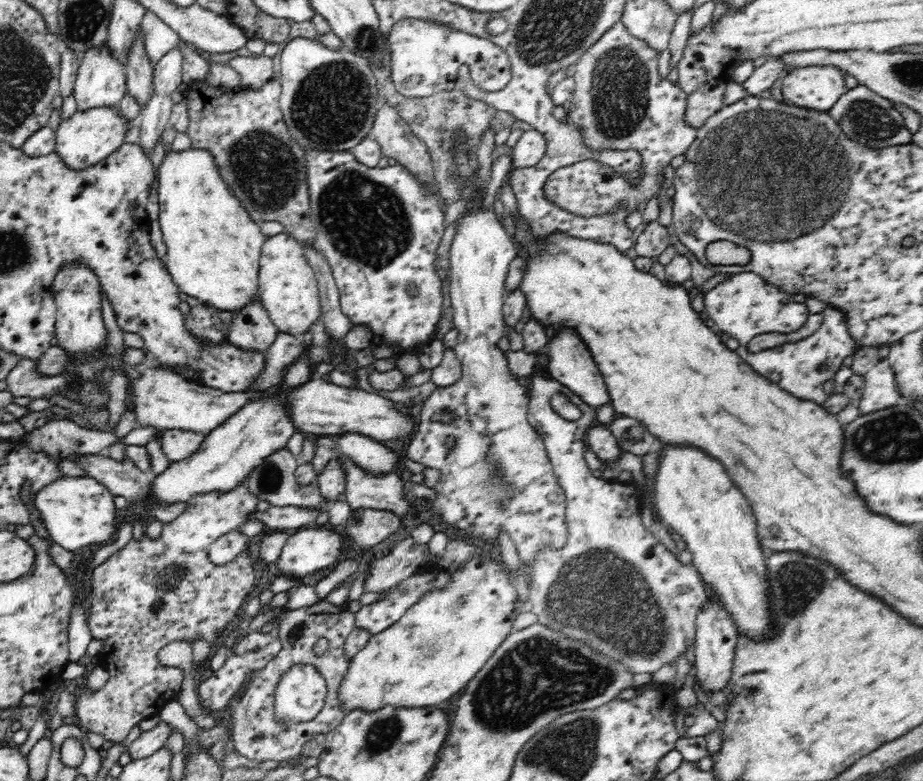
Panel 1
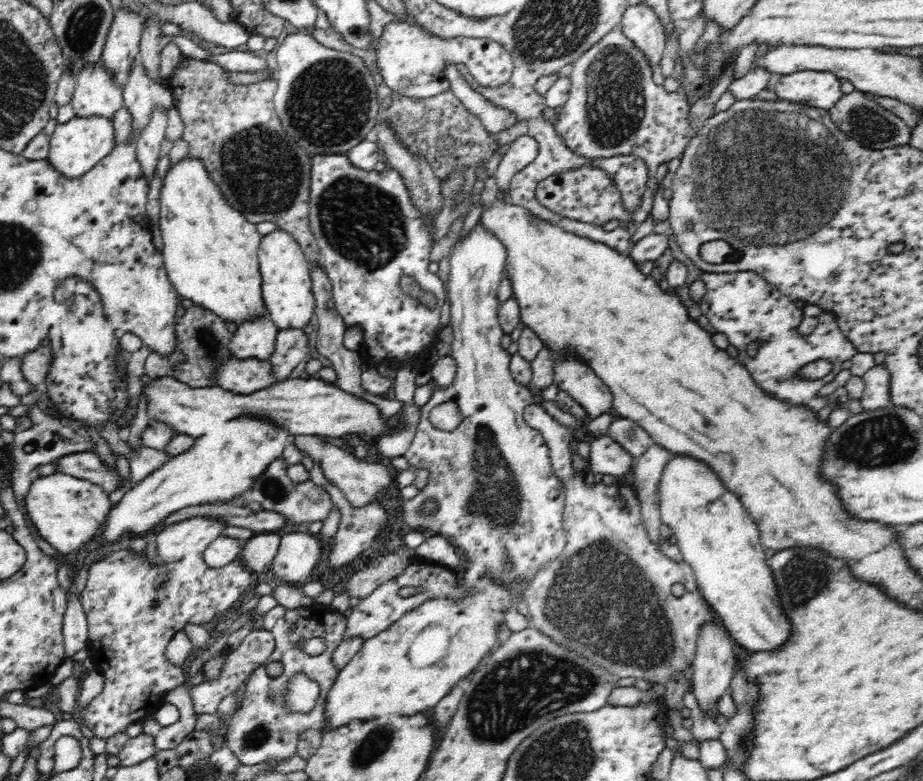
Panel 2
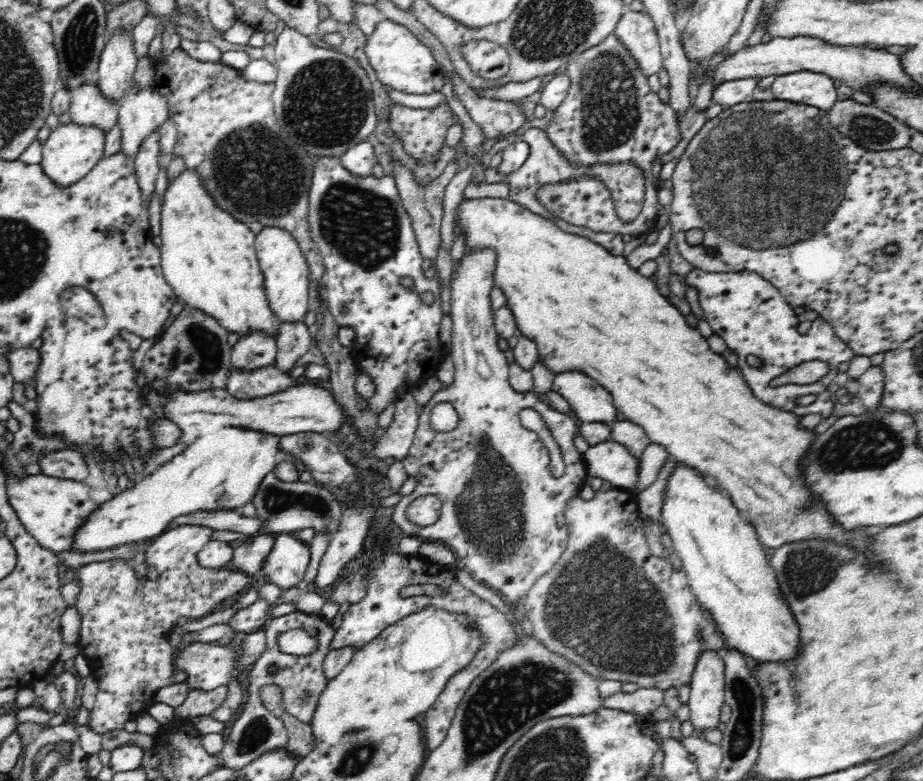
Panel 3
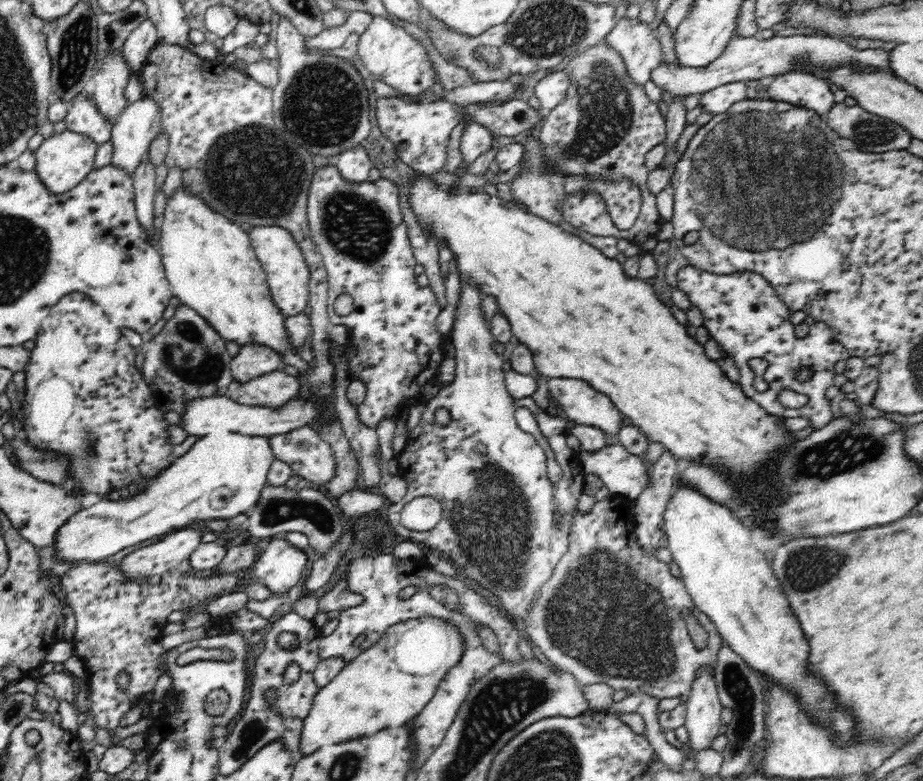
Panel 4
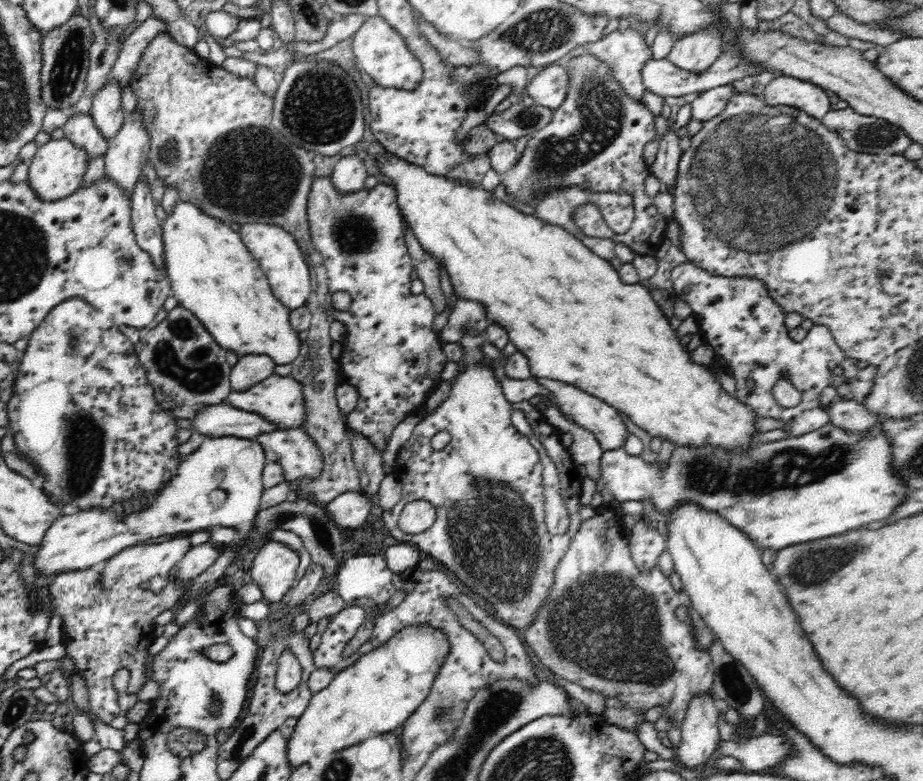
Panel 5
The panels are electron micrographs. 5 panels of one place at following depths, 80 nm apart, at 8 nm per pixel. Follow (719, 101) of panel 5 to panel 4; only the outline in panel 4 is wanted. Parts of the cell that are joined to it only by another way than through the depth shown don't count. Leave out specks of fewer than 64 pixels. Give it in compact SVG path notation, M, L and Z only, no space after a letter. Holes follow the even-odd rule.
M735 82L702 93L699 97L699 104L703 108L702 114L716 116L727 112L732 104L745 98L744 92L746 92L744 82Z

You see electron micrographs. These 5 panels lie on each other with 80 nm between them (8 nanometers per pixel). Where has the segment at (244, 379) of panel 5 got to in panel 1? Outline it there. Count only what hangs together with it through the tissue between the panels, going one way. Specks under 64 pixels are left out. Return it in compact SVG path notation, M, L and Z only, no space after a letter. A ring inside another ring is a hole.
M256 299L234 314L232 324L226 328L226 342L242 351L265 354L278 333L261 300Z

